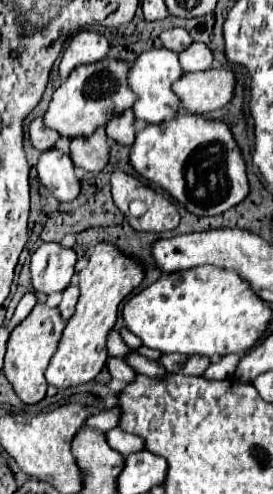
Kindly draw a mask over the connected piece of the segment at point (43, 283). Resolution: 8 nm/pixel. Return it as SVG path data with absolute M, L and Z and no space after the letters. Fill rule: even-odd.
M56 242L42 244L32 254L32 262L30 262L34 290L42 294L62 292L74 276L74 264L76 264L74 250L64 248Z

